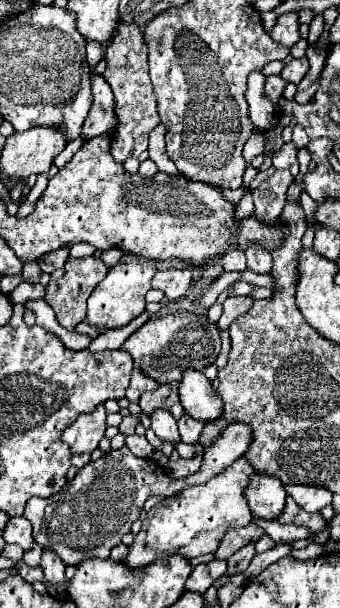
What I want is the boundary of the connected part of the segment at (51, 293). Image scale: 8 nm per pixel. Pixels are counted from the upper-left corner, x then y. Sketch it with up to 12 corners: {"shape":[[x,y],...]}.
{"shape":[[67,257],[43,301],[65,329],[85,319],[85,301],[109,267],[101,257]]}

